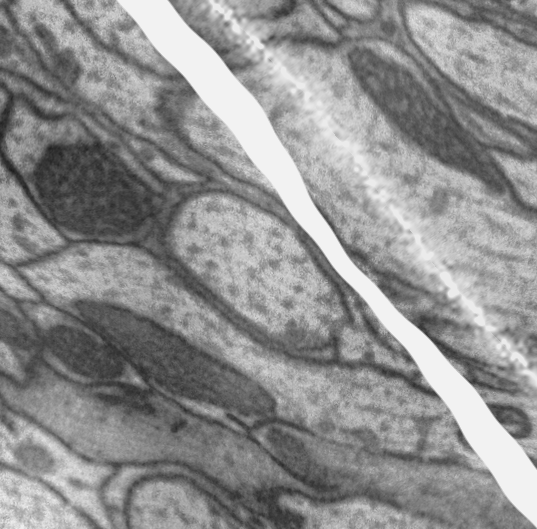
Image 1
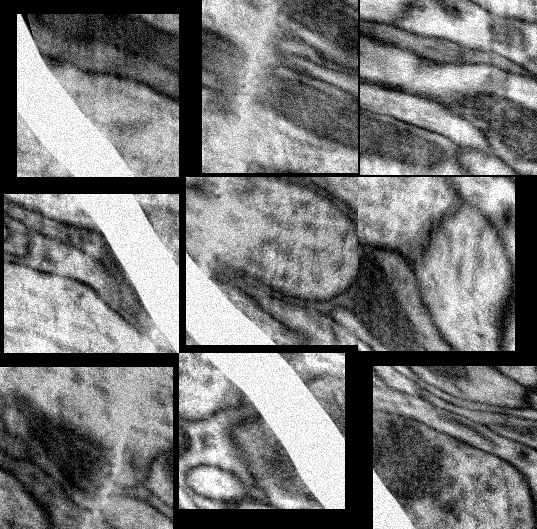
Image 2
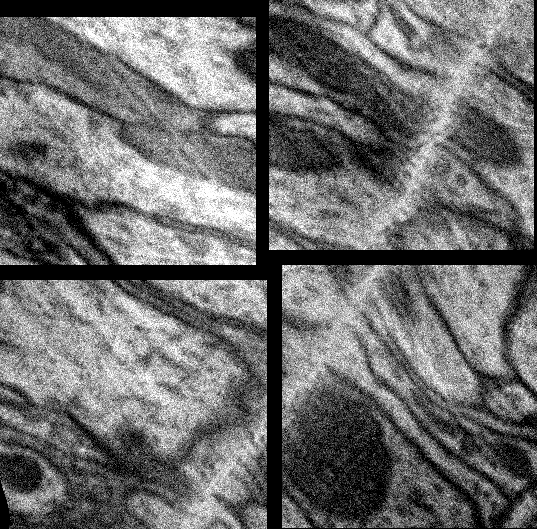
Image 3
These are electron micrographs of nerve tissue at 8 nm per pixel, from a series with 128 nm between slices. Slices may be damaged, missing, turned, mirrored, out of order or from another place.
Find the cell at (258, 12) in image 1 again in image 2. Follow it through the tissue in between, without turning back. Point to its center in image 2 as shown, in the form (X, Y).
(211, 482)

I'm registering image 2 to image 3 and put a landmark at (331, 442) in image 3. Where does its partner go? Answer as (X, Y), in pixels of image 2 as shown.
(333, 408)

